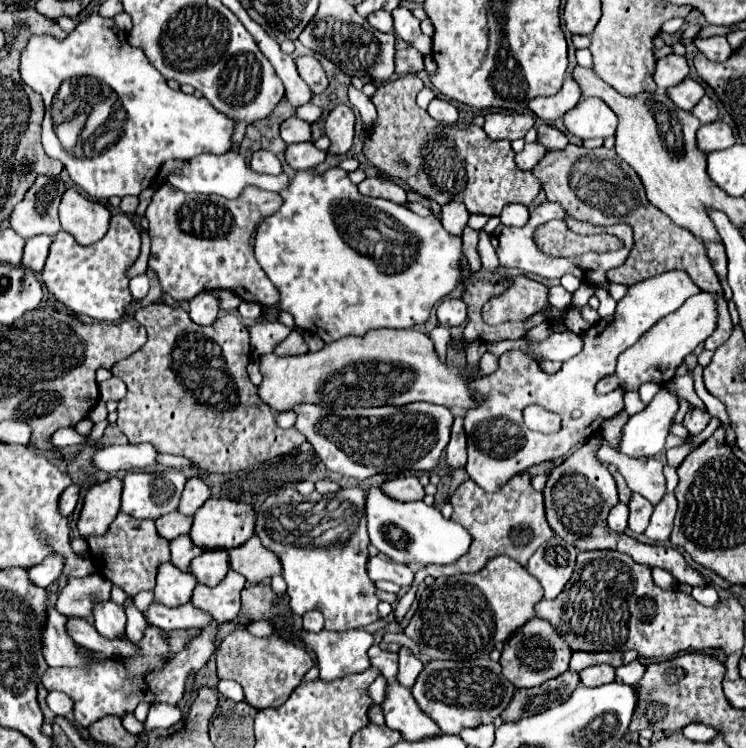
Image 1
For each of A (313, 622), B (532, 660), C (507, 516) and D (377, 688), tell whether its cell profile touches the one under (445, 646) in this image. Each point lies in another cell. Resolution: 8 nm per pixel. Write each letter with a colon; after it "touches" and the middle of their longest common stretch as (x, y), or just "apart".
A: apart
B: touches (520, 627)
C: touches (484, 566)
D: apart

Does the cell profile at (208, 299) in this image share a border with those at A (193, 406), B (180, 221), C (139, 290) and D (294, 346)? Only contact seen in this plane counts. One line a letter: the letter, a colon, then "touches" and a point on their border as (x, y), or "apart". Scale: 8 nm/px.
A: touches (200, 324)
B: touches (202, 291)
C: apart
D: apart

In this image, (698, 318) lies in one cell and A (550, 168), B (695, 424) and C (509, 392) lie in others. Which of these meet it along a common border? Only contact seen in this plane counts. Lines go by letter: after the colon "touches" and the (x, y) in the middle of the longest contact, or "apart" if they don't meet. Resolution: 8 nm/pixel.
A: touches (716, 312)
B: apart
C: touches (631, 347)

